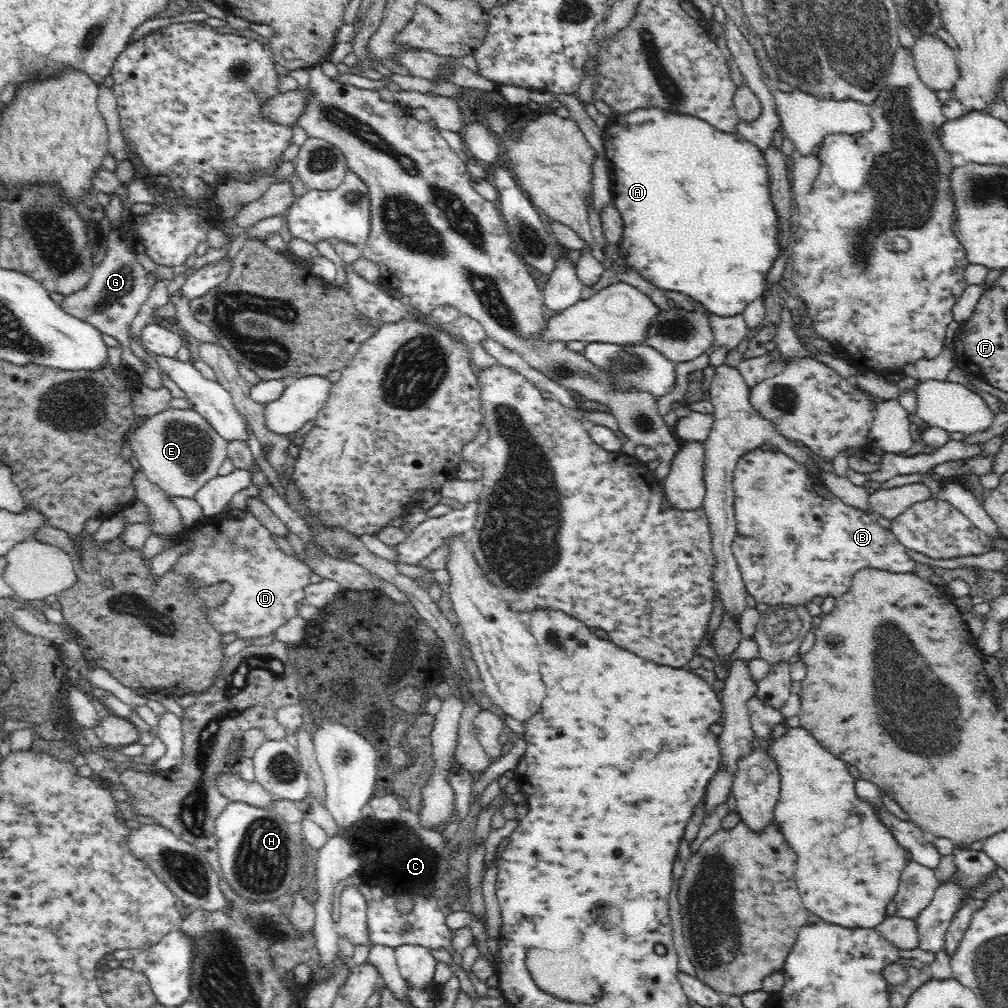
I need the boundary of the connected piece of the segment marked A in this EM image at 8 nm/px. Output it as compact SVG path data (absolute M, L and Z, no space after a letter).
M654 107L636 109L624 116L618 114L616 117L608 118L608 122L604 122L603 134L600 134L600 146L604 146L604 158L608 162L608 168L611 168L613 202L623 218L624 236L620 242L620 252L616 254L618 257L615 258L623 272L633 270L662 290L688 294L697 300L699 306L703 305L707 310L722 317L742 314L748 304L760 299L766 290L764 288L766 272L772 268L772 262L780 252L778 216L771 197L771 178L763 154L764 149L746 140L737 132L725 133L700 118L672 114L666 109Z

